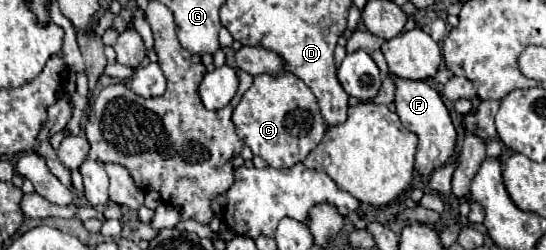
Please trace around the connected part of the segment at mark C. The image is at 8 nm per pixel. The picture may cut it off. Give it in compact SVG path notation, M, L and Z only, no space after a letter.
M280 73L276 77L272 77L272 75L254 77L252 87L244 93L240 103L236 105L236 109L232 113L232 121L236 127L236 135L252 149L254 155L260 155L268 165L282 167L282 169L304 161L306 155L320 143L320 139L326 131L326 123L320 115L314 93L310 91L310 87L302 79L298 79L292 73Z

